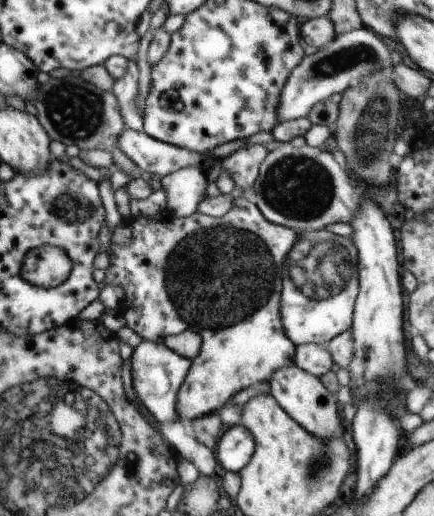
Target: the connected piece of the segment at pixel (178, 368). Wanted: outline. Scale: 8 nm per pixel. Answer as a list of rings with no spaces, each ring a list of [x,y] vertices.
[[[142,341],[133,349],[131,376],[136,396],[140,398],[142,404],[158,422],[178,421],[178,412],[176,412],[178,390],[186,378],[191,360],[178,356],[165,343]]]

